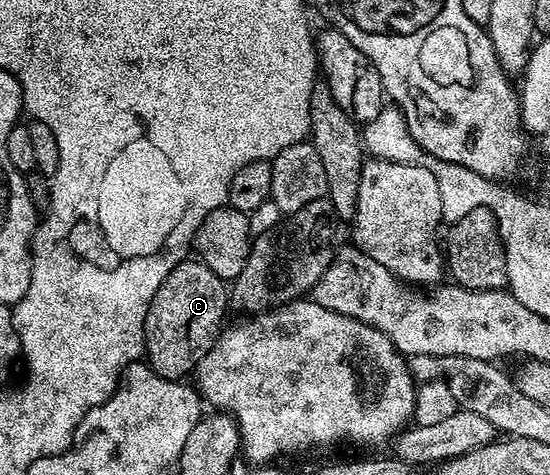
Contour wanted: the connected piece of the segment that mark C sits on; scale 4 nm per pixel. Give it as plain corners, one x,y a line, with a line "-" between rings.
199,260
180,262
149,301
144,352
149,367
159,376
174,380
184,379
184,374
192,375
221,333
226,321
225,305
228,307
230,302
226,279
215,276

